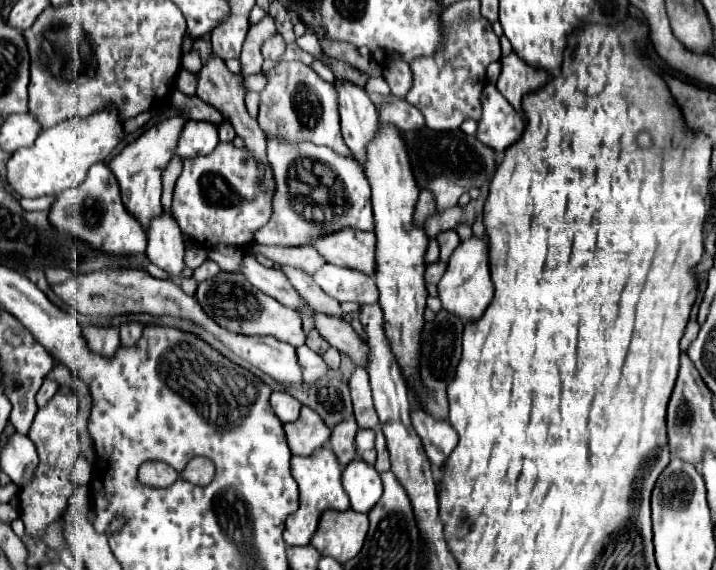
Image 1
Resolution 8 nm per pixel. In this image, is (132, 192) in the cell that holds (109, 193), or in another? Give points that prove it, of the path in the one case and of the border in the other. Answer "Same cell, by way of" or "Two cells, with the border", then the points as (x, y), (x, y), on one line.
Two cells, with the border (108, 165), (112, 169), (113, 175), (117, 178), (125, 207), (142, 223), (142, 226), (147, 231)

